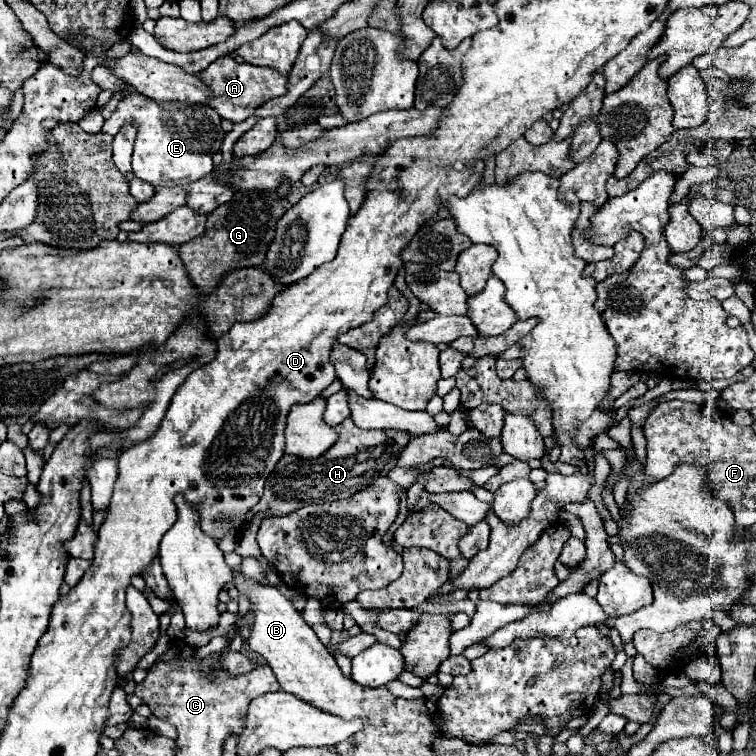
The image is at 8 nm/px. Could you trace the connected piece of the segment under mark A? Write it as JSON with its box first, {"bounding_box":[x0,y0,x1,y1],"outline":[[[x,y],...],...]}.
{"bounding_box":[197,56,287,122],"outline":[[[231,56],[215,60],[197,76],[211,90],[209,106],[215,108],[221,118],[231,120],[231,122],[241,122],[241,120],[249,118],[257,106],[287,92],[287,88],[285,88],[287,78],[281,76],[275,68],[259,68],[259,66],[253,66],[247,62],[239,64]]]}

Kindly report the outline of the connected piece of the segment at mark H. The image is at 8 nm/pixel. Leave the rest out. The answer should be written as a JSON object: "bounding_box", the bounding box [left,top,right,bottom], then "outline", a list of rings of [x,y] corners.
{"bounding_box":[251,418,411,516],"outline":[[[347,418],[343,424],[339,424],[335,428],[335,432],[339,434],[337,442],[319,458],[303,460],[303,458],[285,454],[277,462],[275,470],[271,472],[271,478],[267,478],[265,492],[263,492],[259,504],[251,512],[253,514],[267,512],[271,516],[287,516],[307,504],[349,498],[355,492],[359,492],[361,488],[367,488],[375,478],[381,478],[391,468],[395,468],[399,452],[411,440],[409,434],[403,430],[361,430],[353,424],[351,418]]]}

